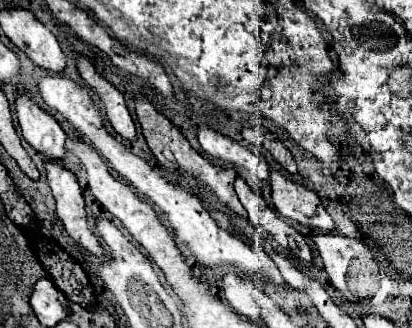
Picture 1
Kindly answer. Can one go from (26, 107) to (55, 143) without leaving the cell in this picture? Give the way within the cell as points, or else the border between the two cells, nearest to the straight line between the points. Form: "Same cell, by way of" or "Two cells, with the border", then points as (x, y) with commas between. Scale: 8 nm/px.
Same cell, by way of (29, 115), (56, 130), (56, 143)

